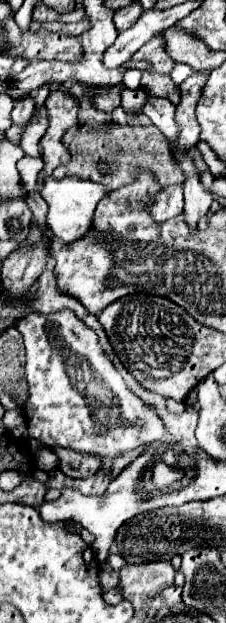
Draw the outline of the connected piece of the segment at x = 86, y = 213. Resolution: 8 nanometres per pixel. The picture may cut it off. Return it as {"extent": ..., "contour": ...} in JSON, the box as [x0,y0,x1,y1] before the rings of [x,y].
{"extent":[41,174,107,244],"contour":[[[47,174],[47,178],[43,180],[43,188],[41,188],[41,196],[49,206],[49,214],[47,214],[47,228],[61,238],[65,244],[71,244],[71,240],[77,240],[79,236],[83,236],[89,228],[91,228],[91,220],[93,220],[93,212],[97,202],[107,196],[107,190],[101,184],[89,182],[89,180],[81,180],[81,178],[63,178],[63,180],[55,180],[53,176]]]}

